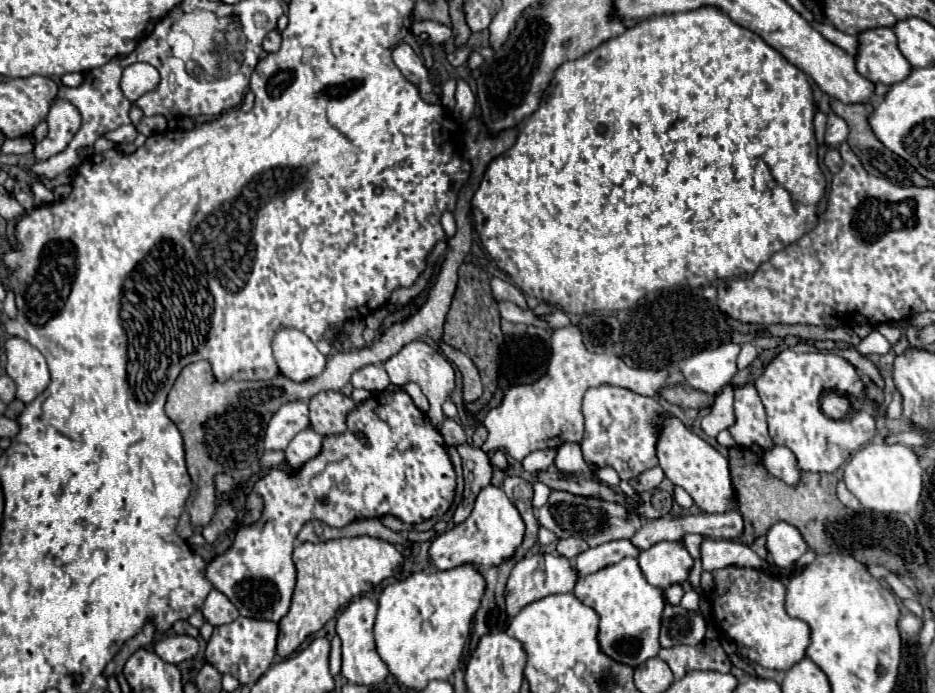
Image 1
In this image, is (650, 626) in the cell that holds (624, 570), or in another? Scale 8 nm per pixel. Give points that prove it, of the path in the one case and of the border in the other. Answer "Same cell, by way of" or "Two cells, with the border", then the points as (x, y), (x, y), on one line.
Same cell, by way of (640, 594)

